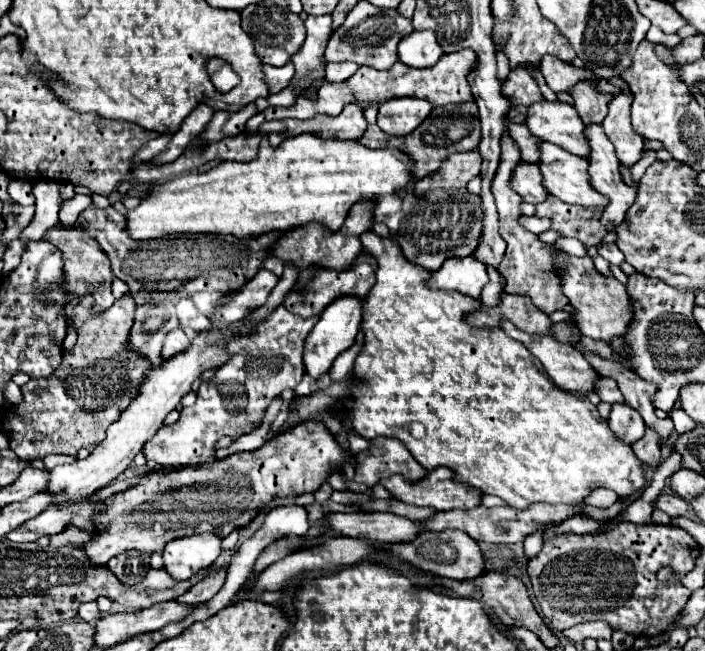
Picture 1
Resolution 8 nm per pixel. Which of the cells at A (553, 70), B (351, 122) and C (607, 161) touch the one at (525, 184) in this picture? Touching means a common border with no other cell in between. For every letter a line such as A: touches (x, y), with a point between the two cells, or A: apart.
A: apart
B: apart
C: apart

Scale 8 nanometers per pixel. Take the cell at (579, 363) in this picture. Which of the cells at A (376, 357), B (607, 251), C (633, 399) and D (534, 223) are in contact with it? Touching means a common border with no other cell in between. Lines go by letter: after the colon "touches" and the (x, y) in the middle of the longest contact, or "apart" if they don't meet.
A: touches (540, 362)
B: apart
C: touches (590, 364)
D: apart

